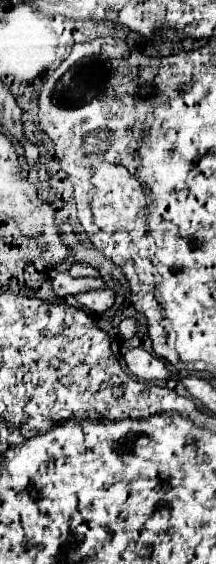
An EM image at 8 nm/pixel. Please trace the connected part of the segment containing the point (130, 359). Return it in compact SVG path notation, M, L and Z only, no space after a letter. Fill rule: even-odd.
M129 346L125 352L125 362L129 370L139 378L139 380L155 380L155 378L167 378L169 370L165 368L165 362L157 358L155 354L147 352L141 346Z

